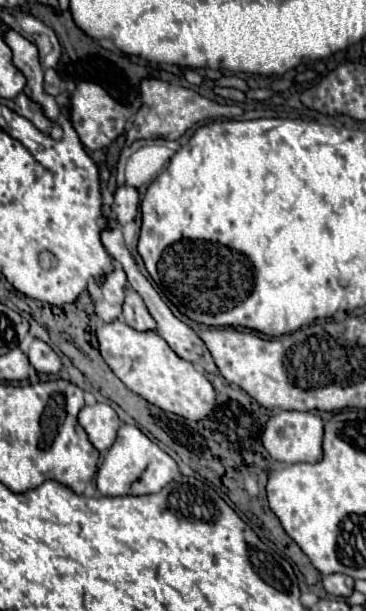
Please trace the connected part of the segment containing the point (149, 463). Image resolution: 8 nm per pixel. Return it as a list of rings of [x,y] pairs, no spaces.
[[[122,424],[118,428],[116,442],[100,464],[100,470],[96,474],[96,488],[102,496],[144,496],[160,492],[168,482],[172,482],[176,472],[178,464],[170,454],[166,454],[136,426]]]

